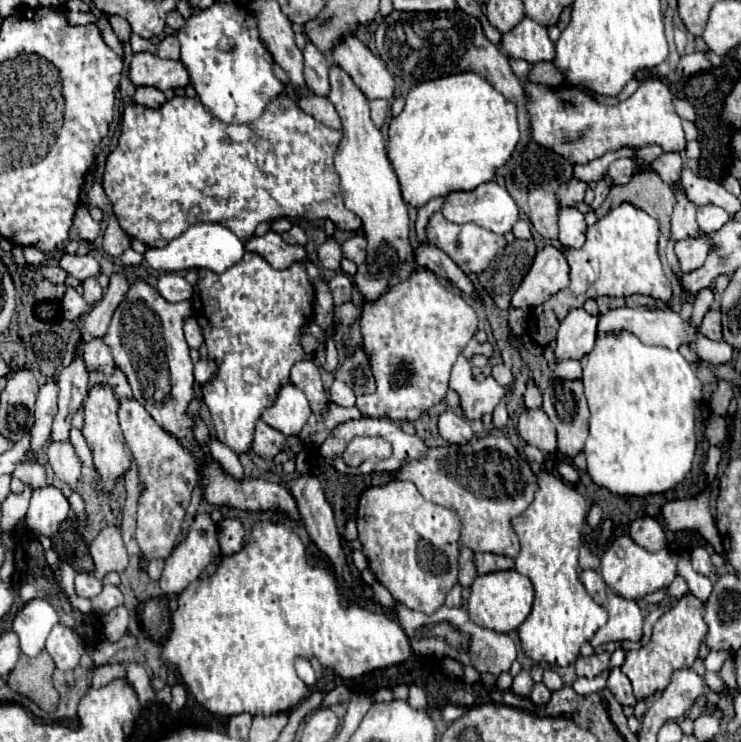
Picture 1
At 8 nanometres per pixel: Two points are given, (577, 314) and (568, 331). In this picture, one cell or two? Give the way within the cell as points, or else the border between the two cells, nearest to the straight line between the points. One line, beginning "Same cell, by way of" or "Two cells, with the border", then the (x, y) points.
Same cell, by way of (573, 323)

